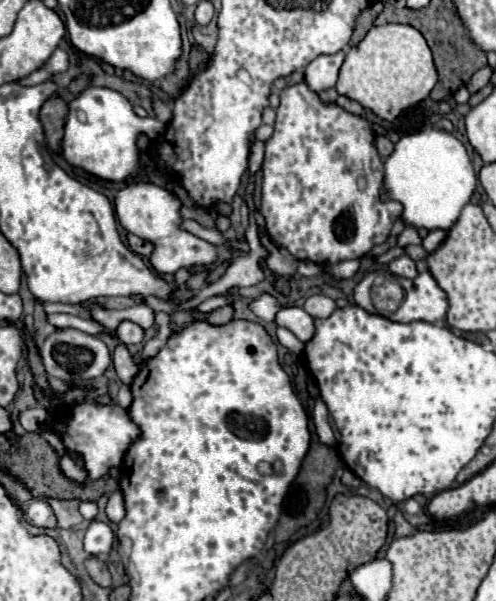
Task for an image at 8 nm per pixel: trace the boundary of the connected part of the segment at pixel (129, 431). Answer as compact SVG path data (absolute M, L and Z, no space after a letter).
M88 398L76 404L72 408L72 416L64 424L58 424L54 430L62 436L62 442L68 448L68 452L84 458L84 464L92 480L102 478L110 466L120 466L126 448L134 438L138 438L138 426L134 426L134 422L126 418L124 408L116 404L98 406L98 404L92 404L92 400Z

